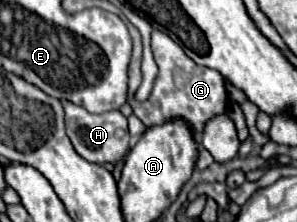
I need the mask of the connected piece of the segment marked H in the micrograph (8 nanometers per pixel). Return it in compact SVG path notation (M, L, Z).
M63 102L65 110L65 128L67 136L79 156L93 164L105 164L105 162L119 162L125 158L129 150L129 130L127 130L127 118L119 110L111 110L105 114L91 114L83 106L77 106L73 102Z

